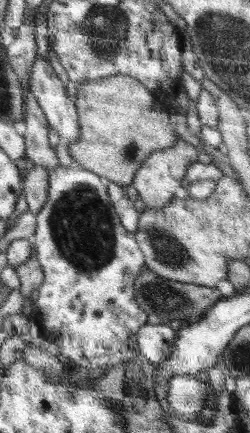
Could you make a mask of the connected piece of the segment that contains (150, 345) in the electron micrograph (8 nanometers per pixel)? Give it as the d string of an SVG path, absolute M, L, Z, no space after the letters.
M148 323L140 330L139 344L141 353L154 365L164 365L172 359L176 347L178 331L170 324Z

